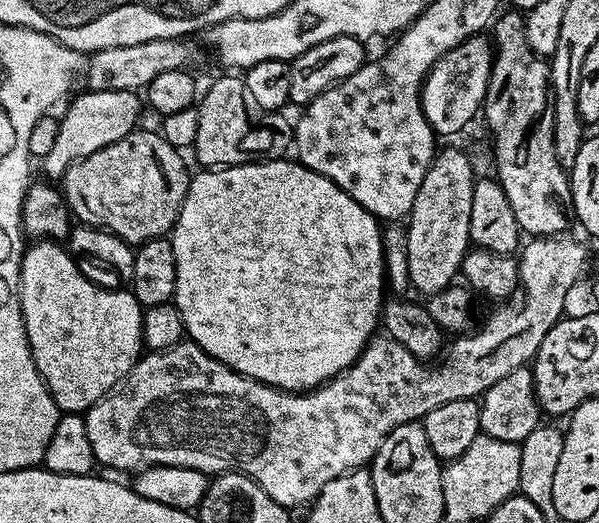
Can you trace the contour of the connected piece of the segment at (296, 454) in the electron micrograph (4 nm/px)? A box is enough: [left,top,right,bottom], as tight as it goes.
[84,335,509,507]

